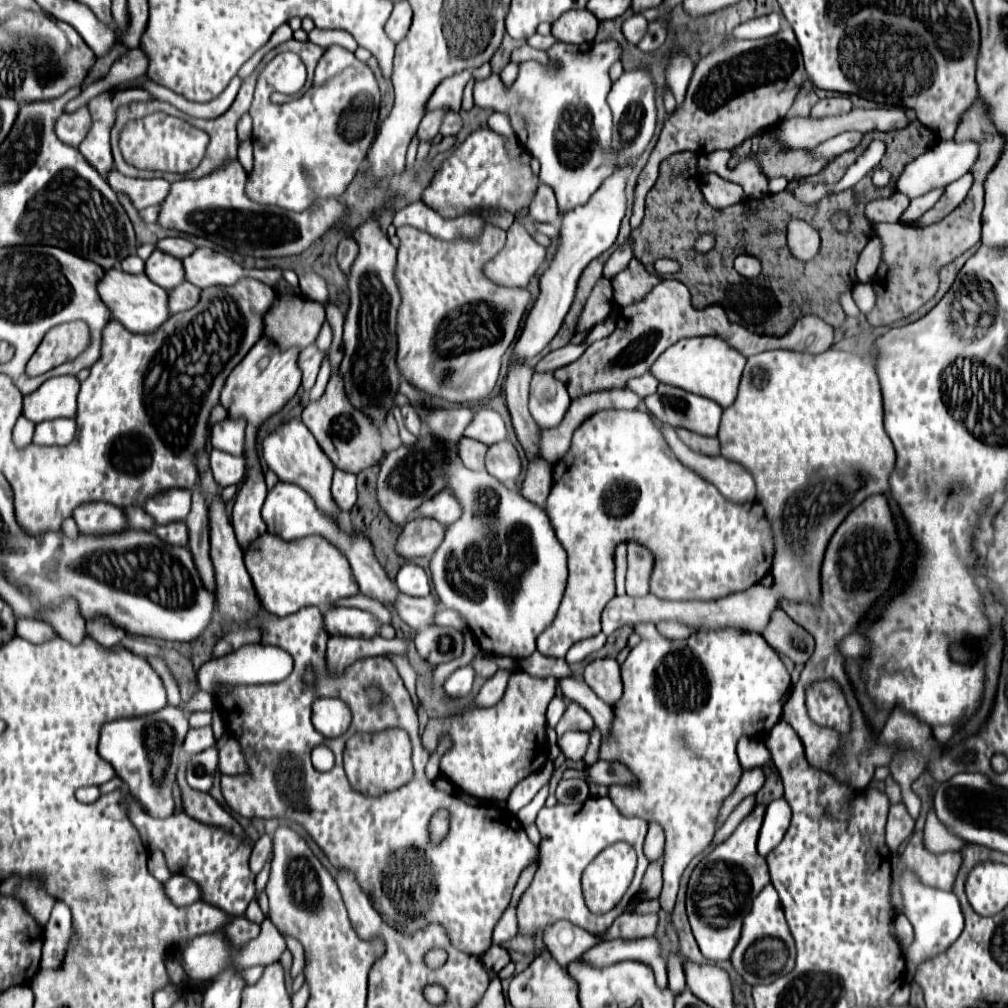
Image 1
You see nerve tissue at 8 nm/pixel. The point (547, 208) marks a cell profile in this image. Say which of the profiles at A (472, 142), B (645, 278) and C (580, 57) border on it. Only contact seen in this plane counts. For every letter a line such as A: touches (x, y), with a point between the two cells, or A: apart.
A: touches (533, 196)
B: apart
C: touches (554, 194)

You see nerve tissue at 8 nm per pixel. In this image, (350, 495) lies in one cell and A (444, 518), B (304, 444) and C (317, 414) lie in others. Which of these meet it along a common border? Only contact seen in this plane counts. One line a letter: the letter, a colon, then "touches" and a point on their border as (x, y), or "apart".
A: apart
B: touches (332, 495)
C: touches (346, 471)

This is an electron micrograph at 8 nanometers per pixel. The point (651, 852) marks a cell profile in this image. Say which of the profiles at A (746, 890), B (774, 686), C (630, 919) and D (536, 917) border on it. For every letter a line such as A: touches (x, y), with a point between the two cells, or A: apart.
A: apart
B: touches (663, 835)
C: apart
D: touches (643, 844)

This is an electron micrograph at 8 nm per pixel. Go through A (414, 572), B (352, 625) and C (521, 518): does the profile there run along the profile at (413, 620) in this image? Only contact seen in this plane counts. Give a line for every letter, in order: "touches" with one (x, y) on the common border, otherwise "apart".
A: touches (414, 596)
B: apart
C: touches (436, 599)

